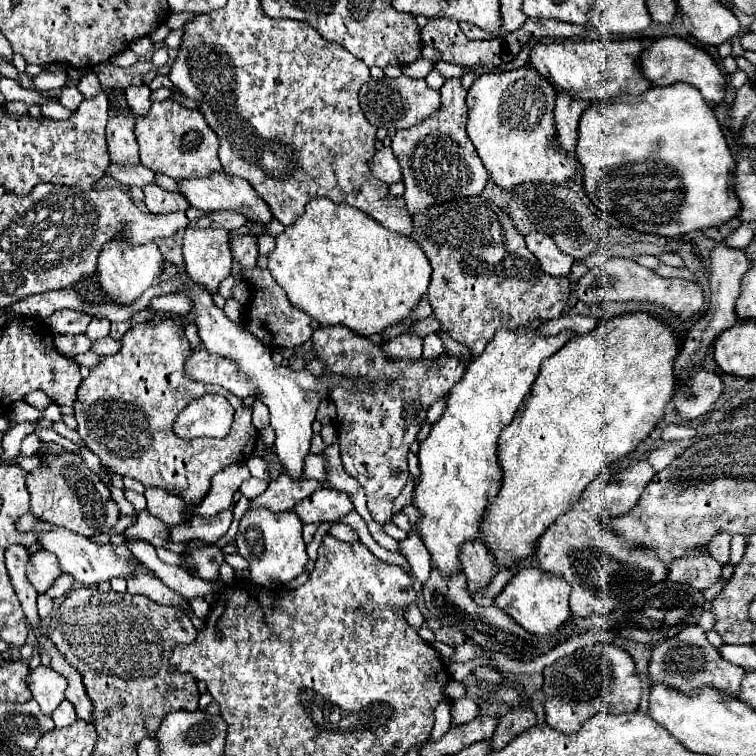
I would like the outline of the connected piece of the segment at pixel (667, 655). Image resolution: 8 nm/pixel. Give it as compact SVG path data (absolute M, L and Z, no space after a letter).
M692 625L688 629L684 629L682 633L678 633L676 637L656 645L652 649L652 659L650 659L650 667L648 667L648 675L650 681L660 681L666 685L672 685L674 689L696 689L696 687L714 687L720 689L728 695L738 697L740 693L740 681L744 677L744 669L738 665L732 665L730 661L722 659L722 655L708 643L706 639L706 631L698 625Z

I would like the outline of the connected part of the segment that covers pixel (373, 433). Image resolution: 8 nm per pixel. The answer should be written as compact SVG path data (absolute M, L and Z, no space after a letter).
M330 325L330 327L318 327L312 335L316 357L326 363L326 371L342 373L348 377L370 377L370 379L386 379L386 385L378 385L374 391L368 393L352 393L346 389L334 389L332 401L338 409L336 429L340 435L340 459L344 469L362 485L368 497L368 511L372 519L380 525L392 521L392 501L400 495L408 481L408 449L412 441L416 439L422 423L426 423L426 411L428 407L442 395L446 395L464 375L464 363L452 361L452 357L440 357L438 365L432 365L430 359L418 359L418 361L388 361L384 357L384 351L380 345L372 343L368 337L362 337L358 333L352 333L352 329L344 325Z

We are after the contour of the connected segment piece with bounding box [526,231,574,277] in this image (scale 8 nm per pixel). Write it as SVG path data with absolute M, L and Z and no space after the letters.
M532 231L526 235L526 245L532 251L532 255L540 261L540 267L544 273L554 275L554 277L562 277L570 273L574 259L562 253L548 235Z

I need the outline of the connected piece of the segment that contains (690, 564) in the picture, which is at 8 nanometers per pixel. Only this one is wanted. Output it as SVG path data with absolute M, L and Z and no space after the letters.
M704 549L704 555L684 555L670 563L668 567L668 579L676 583L688 583L700 591L708 589L712 583L716 583L722 575L720 563L710 557L710 553Z

